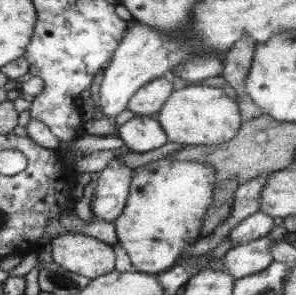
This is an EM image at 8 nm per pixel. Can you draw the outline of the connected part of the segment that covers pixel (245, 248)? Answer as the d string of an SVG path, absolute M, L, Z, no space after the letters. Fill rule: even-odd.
M267 235L247 244L232 247L224 255L224 271L234 279L239 279L265 270L275 261L273 250L270 248L273 241L276 240L271 240Z

